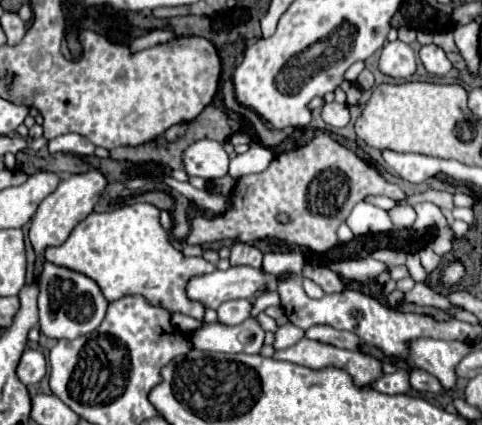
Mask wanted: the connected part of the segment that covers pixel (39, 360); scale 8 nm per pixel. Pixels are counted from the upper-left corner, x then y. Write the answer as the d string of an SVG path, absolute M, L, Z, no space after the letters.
M25 350L17 366L17 376L23 384L37 384L47 374L47 362L41 350Z

